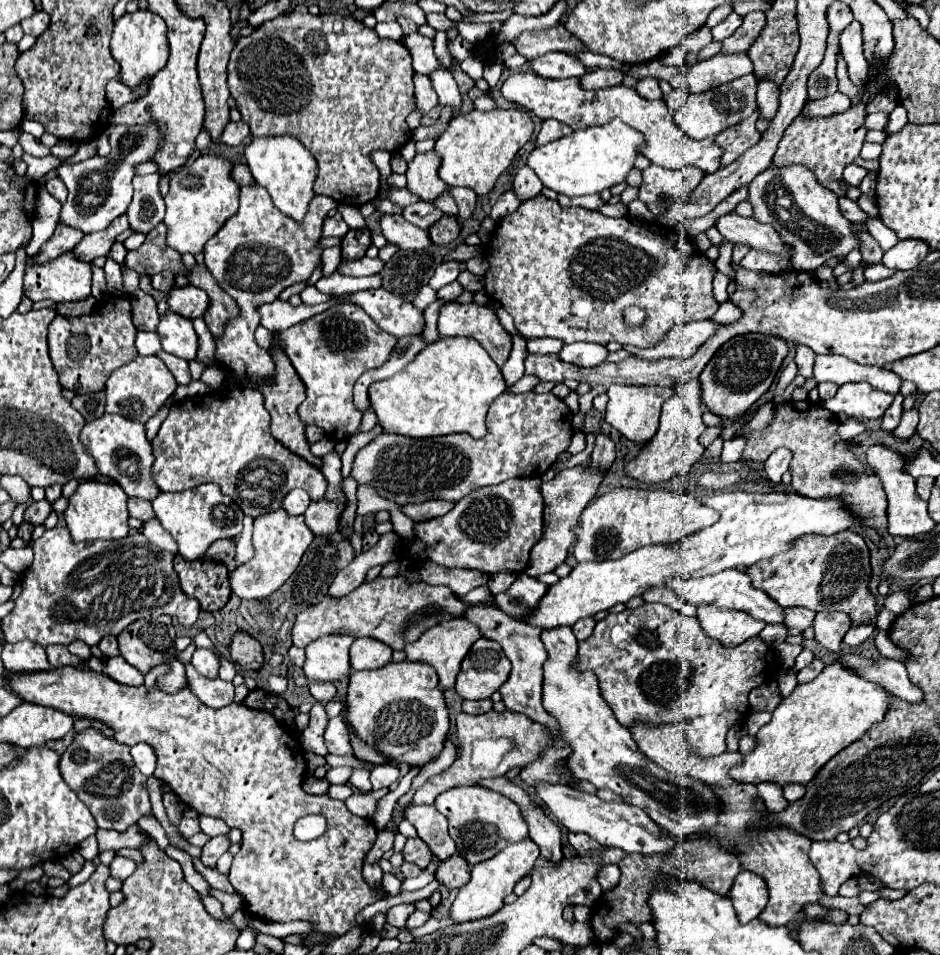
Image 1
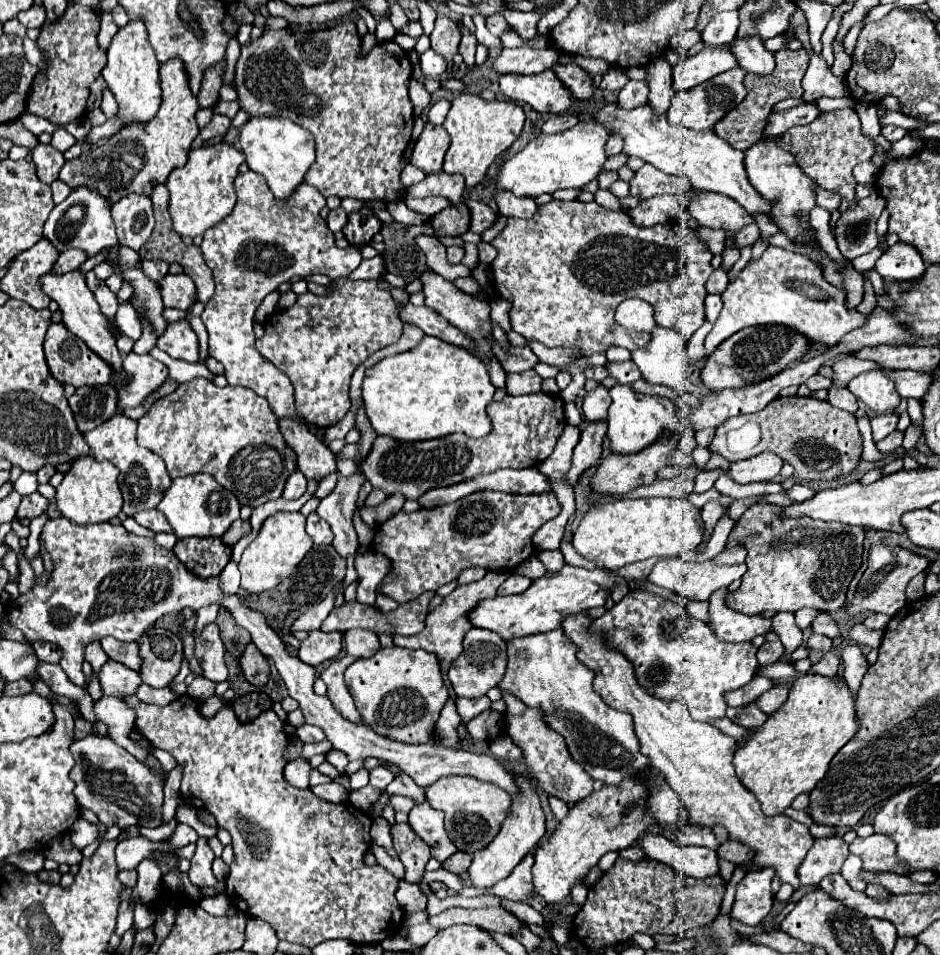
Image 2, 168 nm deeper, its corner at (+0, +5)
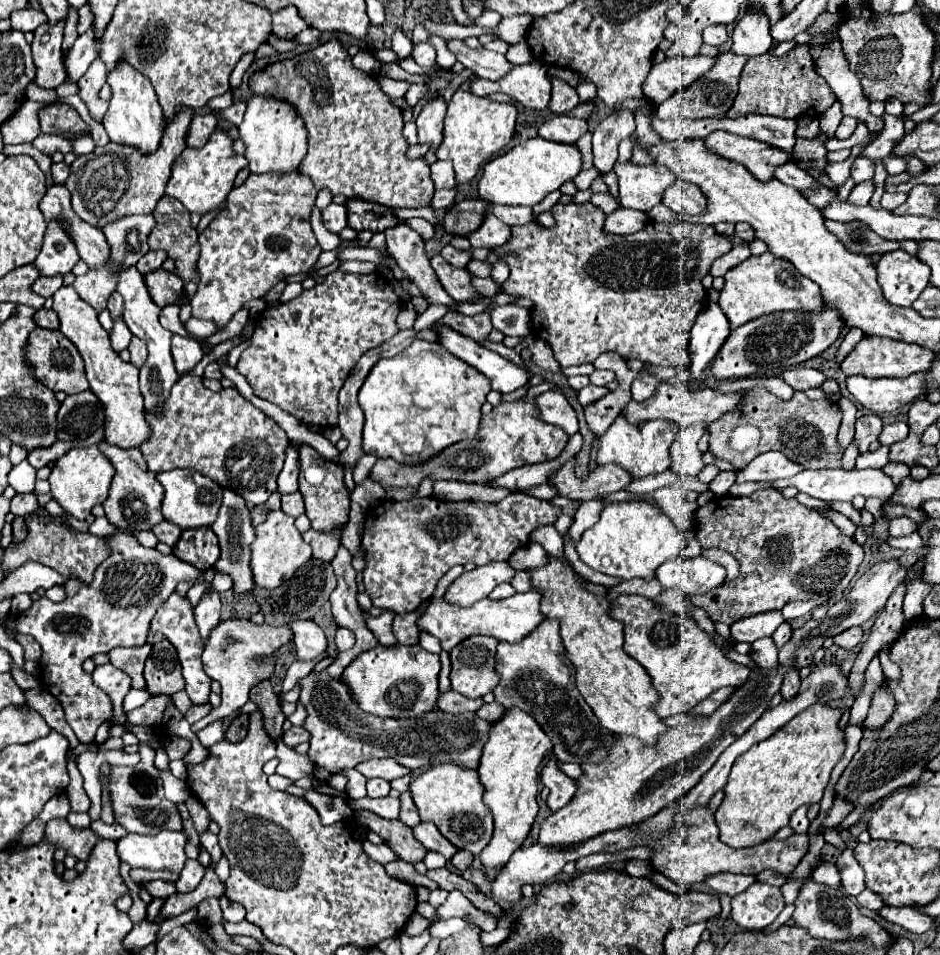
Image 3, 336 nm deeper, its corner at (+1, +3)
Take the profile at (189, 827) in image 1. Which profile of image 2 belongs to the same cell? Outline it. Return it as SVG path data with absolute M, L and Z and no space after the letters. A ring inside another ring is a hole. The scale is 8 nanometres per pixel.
M173 819L169 823L161 825L157 828L142 827L140 829L140 835L151 841L164 840L169 838L170 835L172 835L177 823L177 820Z

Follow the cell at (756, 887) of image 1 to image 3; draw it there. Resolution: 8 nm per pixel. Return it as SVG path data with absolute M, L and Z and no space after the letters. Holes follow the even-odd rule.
M755 881L747 893L739 893L731 899L731 917L737 925L749 931L761 931L775 921L785 907L779 887Z

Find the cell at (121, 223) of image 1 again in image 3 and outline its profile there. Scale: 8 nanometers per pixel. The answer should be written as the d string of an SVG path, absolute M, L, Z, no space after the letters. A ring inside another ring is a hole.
M39 277L31 289L41 297L53 297L53 293L61 287L61 279L63 277Z

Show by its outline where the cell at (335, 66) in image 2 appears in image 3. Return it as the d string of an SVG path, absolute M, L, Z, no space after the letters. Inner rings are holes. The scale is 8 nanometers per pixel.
M331 39L303 53L301 57L271 63L249 77L249 91L271 99L291 103L305 121L309 131L309 151L299 165L299 173L311 177L317 191L329 189L331 195L345 195L347 199L367 199L385 207L427 207L433 199L435 187L431 185L429 165L423 159L409 161L405 151L409 143L403 139L403 111L393 105L391 97L383 93L379 79L371 73L355 69L351 57L339 39Z

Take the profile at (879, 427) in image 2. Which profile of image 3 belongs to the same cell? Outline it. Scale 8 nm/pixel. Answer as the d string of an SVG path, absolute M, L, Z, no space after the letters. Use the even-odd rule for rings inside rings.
M863 415L861 419L857 419L855 439L857 439L857 445L859 445L861 453L865 453L869 449L869 445L879 439L881 431L883 431L881 417L877 417L877 415Z

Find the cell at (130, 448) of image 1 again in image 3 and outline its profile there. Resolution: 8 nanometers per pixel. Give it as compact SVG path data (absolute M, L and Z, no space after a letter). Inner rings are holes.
M101 441L99 449L115 467L115 477L109 489L109 497L103 503L107 519L119 525L121 529L151 529L153 525L161 523L163 521L163 515L161 515L163 485L159 485L159 481L155 479L155 473L147 469L141 451L139 449L119 449L117 445L111 445L107 441Z

